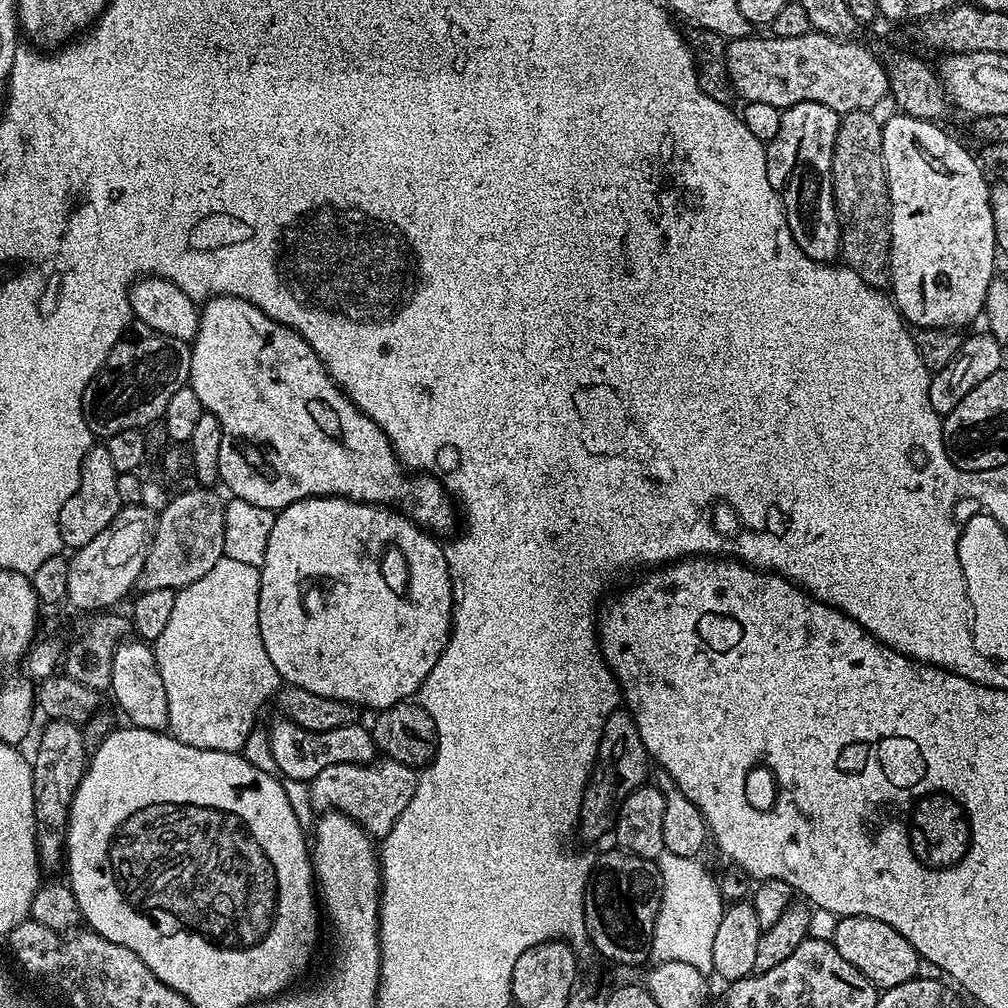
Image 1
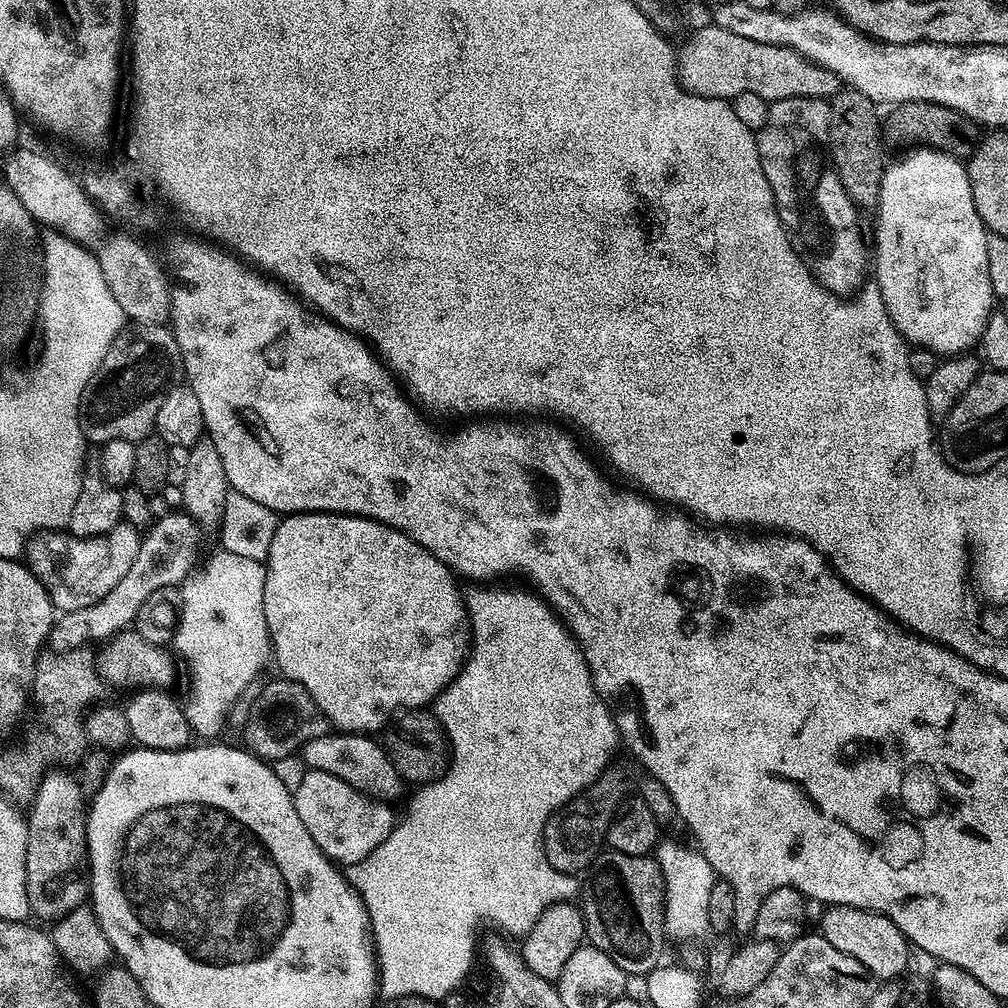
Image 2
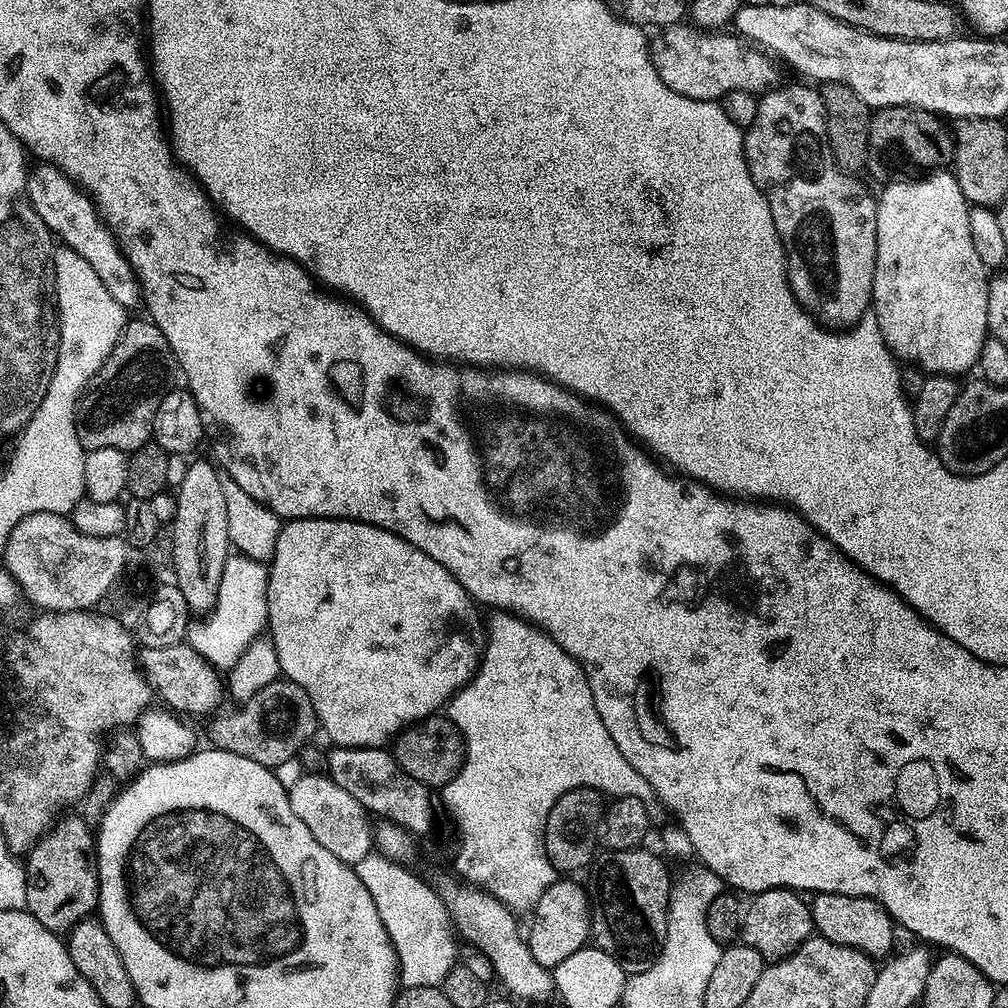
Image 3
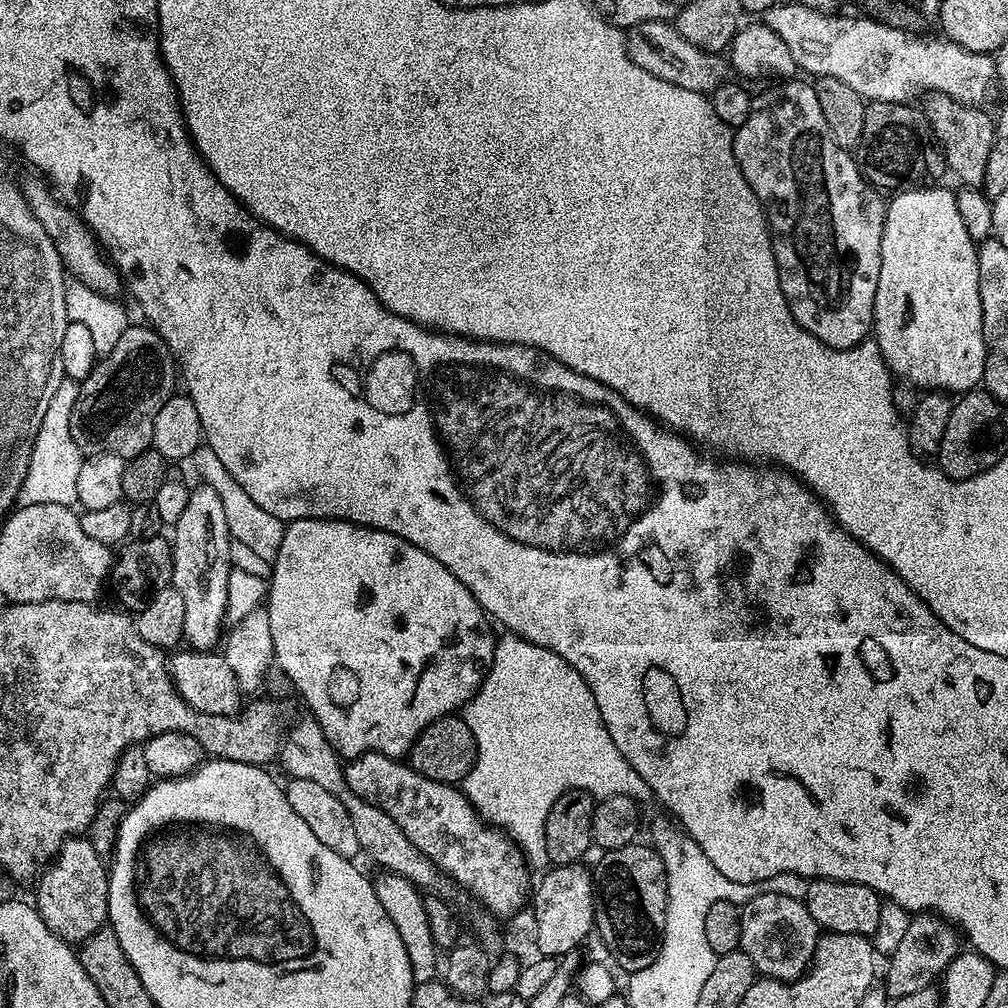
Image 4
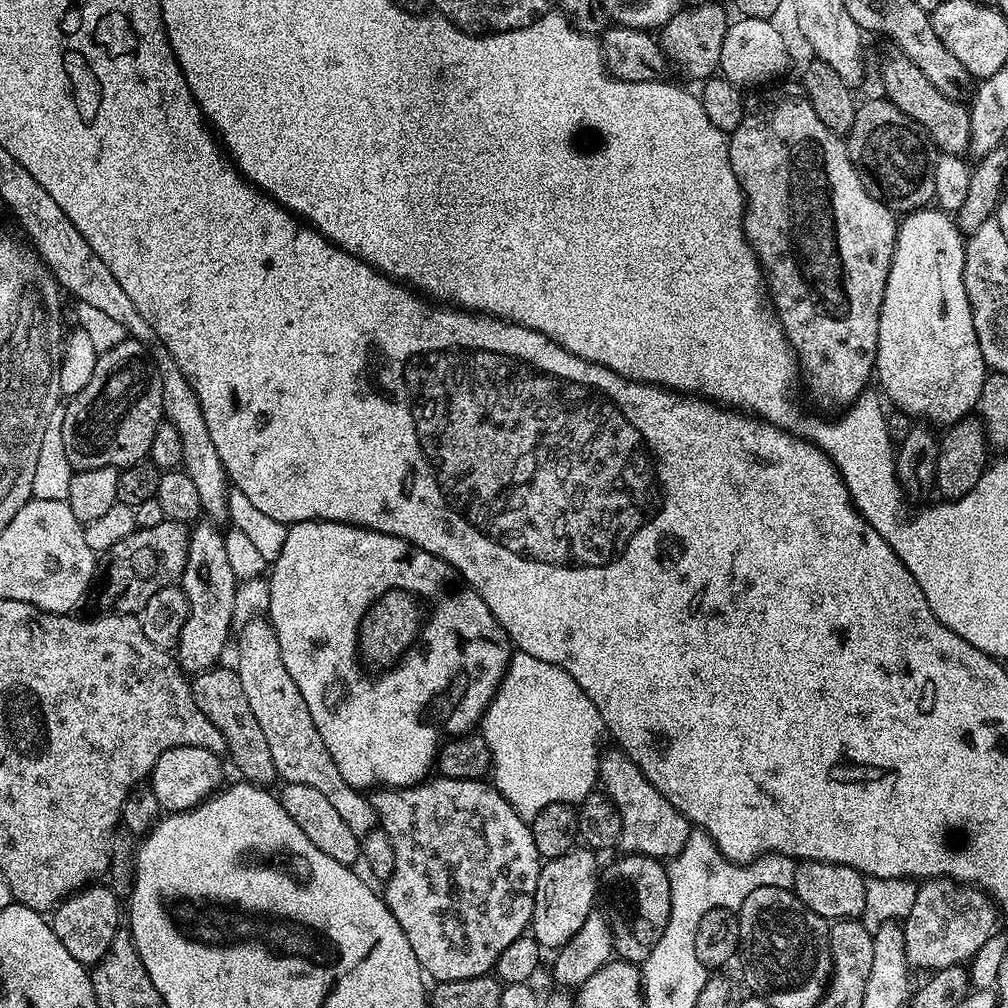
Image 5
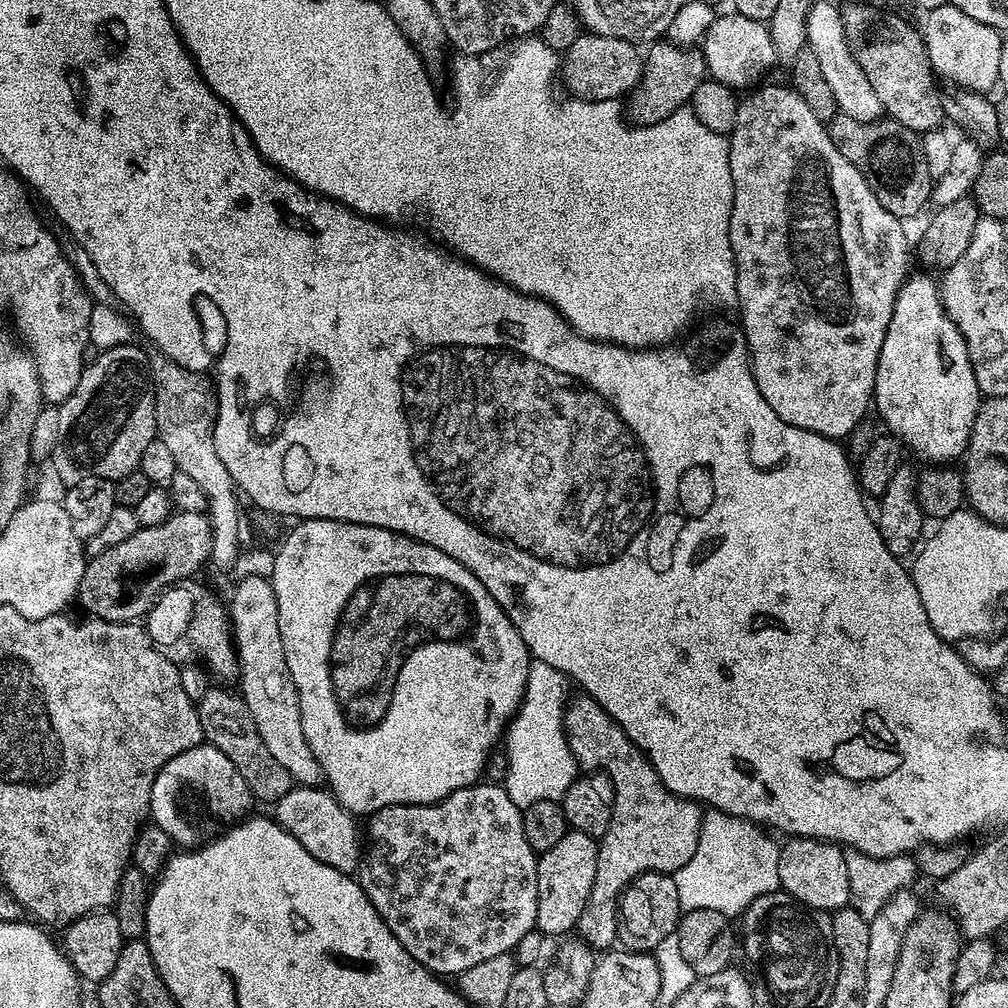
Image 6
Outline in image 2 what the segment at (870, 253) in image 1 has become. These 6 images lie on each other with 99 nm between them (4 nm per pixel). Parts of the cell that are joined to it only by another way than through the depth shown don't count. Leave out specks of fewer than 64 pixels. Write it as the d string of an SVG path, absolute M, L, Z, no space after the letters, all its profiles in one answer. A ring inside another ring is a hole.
M846 90L831 101L830 107L832 113L828 123L826 148L829 153L832 151L832 160L836 163L834 165L836 177L842 182L846 194L852 199L857 209L875 209L880 203L880 187L882 186L882 178L886 167L886 159L884 160L884 144L886 145L886 140L882 135L882 116L876 113L876 108L878 108L877 101L866 98L866 94L861 92Z

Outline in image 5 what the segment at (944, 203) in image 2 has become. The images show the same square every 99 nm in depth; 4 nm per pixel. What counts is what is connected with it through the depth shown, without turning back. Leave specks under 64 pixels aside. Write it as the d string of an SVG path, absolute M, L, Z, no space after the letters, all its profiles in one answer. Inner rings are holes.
M925 206L907 213L896 229L896 245L882 298L874 369L875 379L880 379L879 391L885 397L888 395L899 411L907 412L917 421L931 422L933 425L951 426L965 419L980 401L986 375L978 334L974 334L970 298L966 298L965 243L955 219L947 211Z

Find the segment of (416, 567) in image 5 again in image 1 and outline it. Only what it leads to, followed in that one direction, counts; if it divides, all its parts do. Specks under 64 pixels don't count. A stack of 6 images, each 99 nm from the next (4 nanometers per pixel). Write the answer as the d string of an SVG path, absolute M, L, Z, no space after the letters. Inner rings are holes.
M311 496L308 500L299 500L290 506L279 509L275 513L275 517L276 521L270 532L269 541L266 543L265 562L259 567L261 586L260 593L258 594L258 627L261 630L262 643L266 648L266 653L269 654L271 662L274 664L275 669L278 670L281 681L293 688L310 690L310 694L322 694L322 698L345 700L347 704L355 704L361 709L383 710L385 708L393 708L394 705L403 704L409 698L415 697L419 693L422 682L426 682L426 674L430 674L430 670L434 670L434 662L438 662L438 658L442 654L444 647L448 645L448 638L452 634L452 579L446 566L444 544L441 541L436 541L439 539L435 535L429 534L420 525L413 524L407 516L393 510L391 507L379 504L360 504L356 500L345 500L343 496Z

